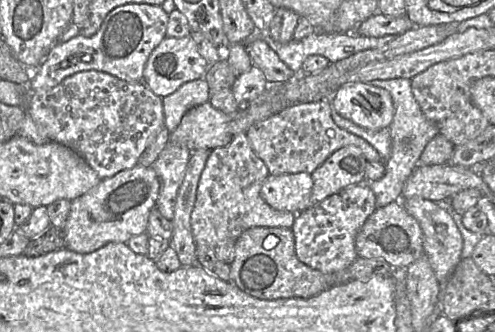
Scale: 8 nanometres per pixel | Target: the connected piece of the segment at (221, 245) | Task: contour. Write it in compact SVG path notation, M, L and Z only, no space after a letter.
M239 133L229 144L211 150L199 179L196 201L190 218L195 246L208 245L219 260L230 264L235 255L236 240L245 230L252 227L291 228L296 215L273 209L261 195L261 187L269 175L267 166L253 151L246 133Z

